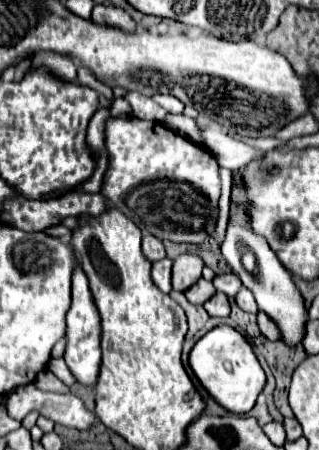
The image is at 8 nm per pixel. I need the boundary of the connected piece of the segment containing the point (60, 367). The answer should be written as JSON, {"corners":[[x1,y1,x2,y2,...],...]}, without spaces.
{"corners":[[50,359,50,363,48,363,48,369,58,377,58,379,62,379,68,387,76,381,74,377,72,377,72,373,68,371,68,365,64,363,64,359]]}

